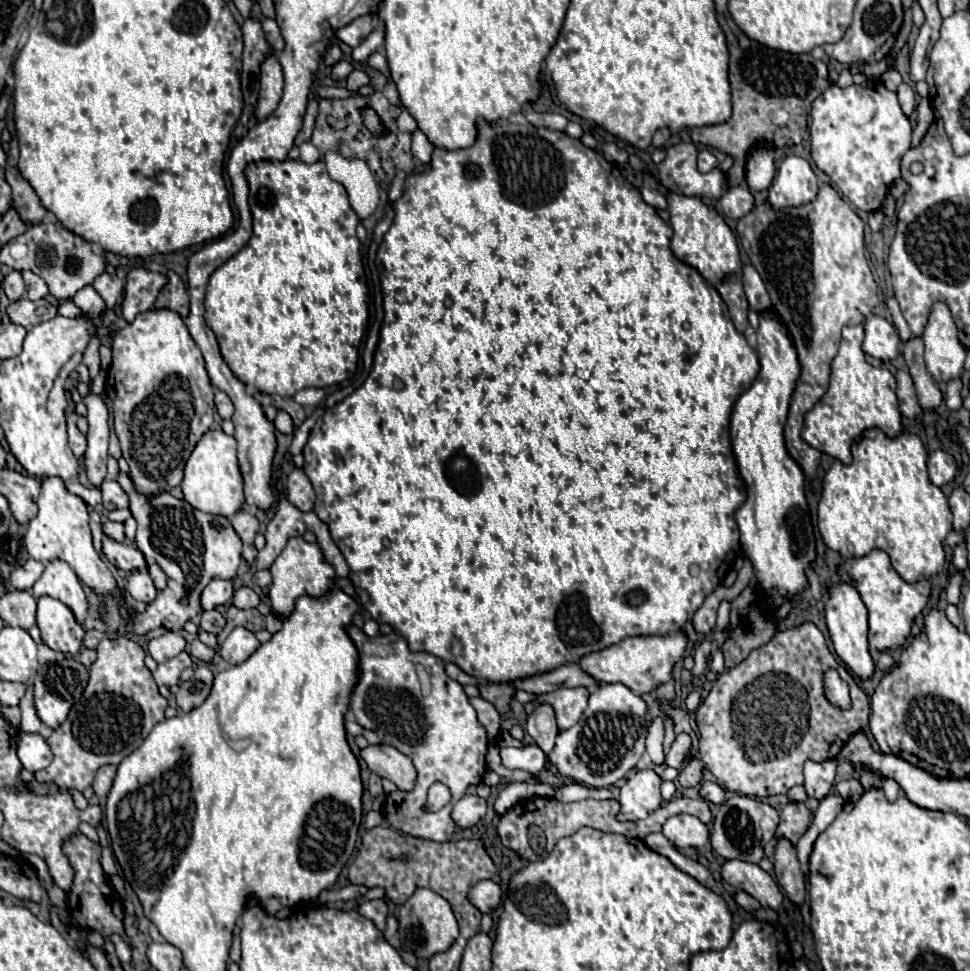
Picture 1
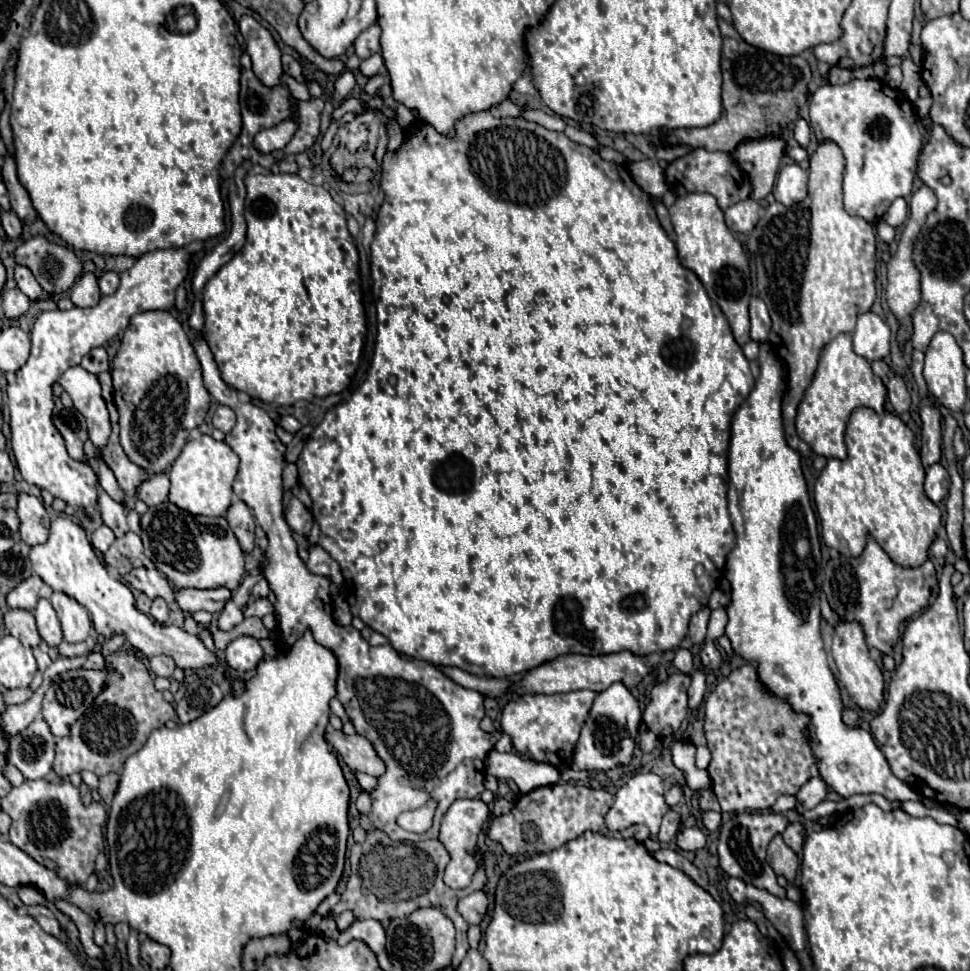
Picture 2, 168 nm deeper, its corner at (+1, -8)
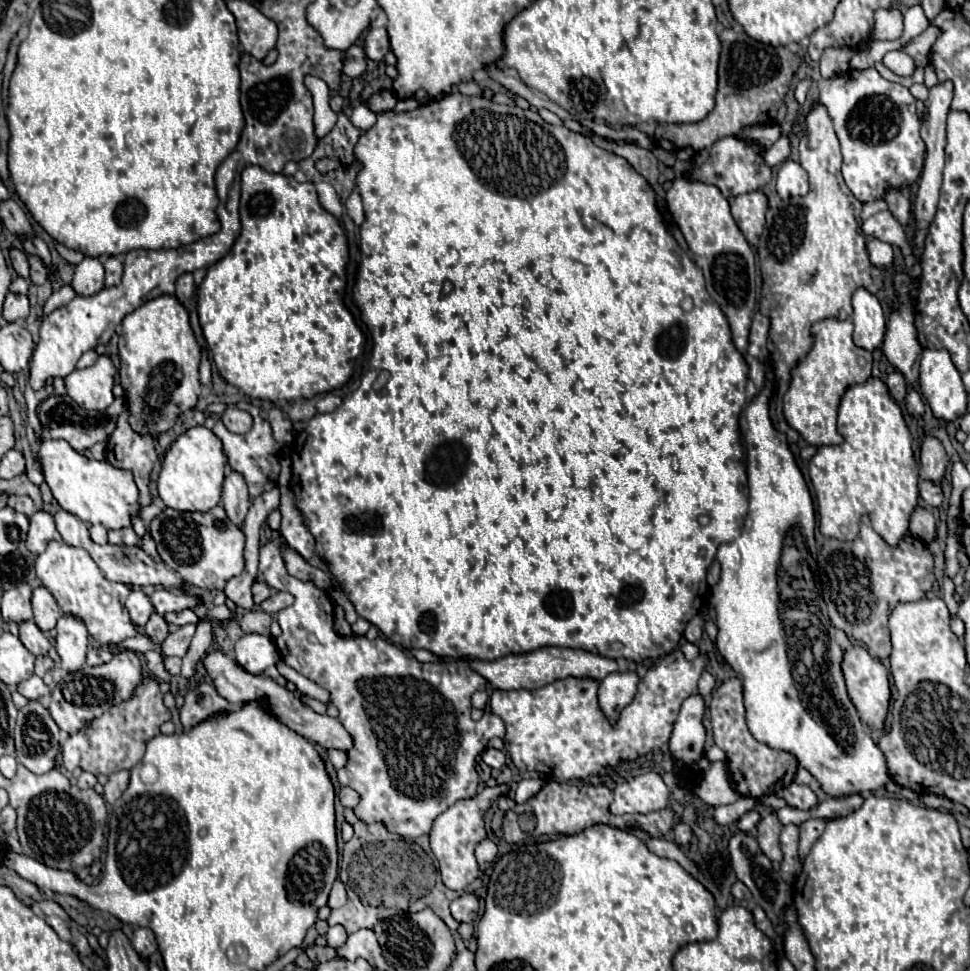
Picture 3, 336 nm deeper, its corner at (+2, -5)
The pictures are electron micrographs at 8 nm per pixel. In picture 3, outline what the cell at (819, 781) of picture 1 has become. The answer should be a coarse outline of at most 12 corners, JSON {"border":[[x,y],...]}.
{"border":[[790,783],[776,795],[790,807],[816,807],[814,791],[806,785]]}

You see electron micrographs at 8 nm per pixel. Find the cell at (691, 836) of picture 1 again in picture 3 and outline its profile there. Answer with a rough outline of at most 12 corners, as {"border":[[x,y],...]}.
{"border":[[678,821],[672,827],[674,841],[688,845],[692,829],[688,823]]}

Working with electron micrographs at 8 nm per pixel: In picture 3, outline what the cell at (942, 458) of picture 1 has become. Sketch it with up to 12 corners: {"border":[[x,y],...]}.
{"border":[[922,479],[920,497],[930,507],[944,499],[940,485]]}

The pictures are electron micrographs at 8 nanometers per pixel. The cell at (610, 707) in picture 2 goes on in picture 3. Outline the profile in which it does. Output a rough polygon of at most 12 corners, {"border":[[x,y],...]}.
{"border":[[610,673],[600,681],[598,701],[614,723],[634,699],[638,675]]}

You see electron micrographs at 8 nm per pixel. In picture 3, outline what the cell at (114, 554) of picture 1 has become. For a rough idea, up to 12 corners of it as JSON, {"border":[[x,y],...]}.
{"border":[[158,589],[150,595],[154,609],[196,609],[202,597]]}

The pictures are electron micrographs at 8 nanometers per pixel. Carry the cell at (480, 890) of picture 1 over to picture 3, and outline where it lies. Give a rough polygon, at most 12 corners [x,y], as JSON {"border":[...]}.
{"border":[[460,895],[450,905],[456,921],[472,923],[480,903],[474,895]]}

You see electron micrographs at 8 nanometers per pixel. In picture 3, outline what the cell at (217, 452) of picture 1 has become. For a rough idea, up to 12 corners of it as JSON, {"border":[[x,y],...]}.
{"border":[[206,427],[178,435],[158,495],[178,511],[220,503],[226,457]]}

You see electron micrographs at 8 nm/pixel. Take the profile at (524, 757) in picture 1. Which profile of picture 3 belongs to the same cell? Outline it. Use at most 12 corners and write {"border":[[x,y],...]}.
{"border":[[498,749],[484,751],[484,763],[494,769],[504,767],[504,753]]}

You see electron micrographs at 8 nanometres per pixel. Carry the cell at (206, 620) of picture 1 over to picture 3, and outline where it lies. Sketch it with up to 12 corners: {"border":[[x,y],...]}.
{"border":[[194,611],[166,613],[164,621],[172,625],[198,623]]}

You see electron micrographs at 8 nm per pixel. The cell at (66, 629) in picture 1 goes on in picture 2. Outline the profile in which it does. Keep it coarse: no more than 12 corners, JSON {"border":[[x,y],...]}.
{"border":[[47,598],[35,614],[41,638],[57,648],[63,642],[61,624]]}

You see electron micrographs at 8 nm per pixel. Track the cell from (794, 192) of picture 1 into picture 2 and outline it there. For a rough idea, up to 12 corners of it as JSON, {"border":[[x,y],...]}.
{"border":[[783,166],[773,196],[783,206],[803,202],[809,174]]}

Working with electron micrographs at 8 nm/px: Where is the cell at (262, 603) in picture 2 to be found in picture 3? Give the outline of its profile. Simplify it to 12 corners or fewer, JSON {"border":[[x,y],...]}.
{"border":[[274,593],[260,609],[276,615],[290,607],[294,597],[290,593]]}

